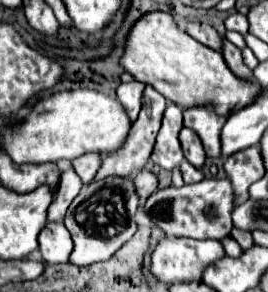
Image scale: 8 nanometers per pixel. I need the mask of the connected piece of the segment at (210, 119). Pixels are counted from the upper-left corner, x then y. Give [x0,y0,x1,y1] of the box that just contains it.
[183,106,227,158]

